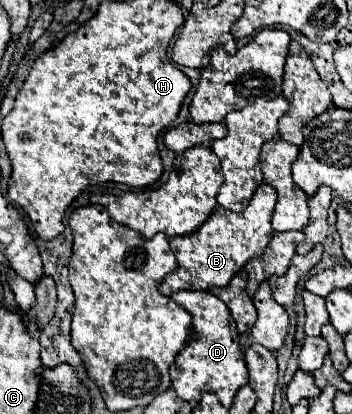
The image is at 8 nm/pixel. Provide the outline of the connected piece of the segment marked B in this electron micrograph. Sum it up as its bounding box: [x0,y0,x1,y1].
[160,182,276,296]

